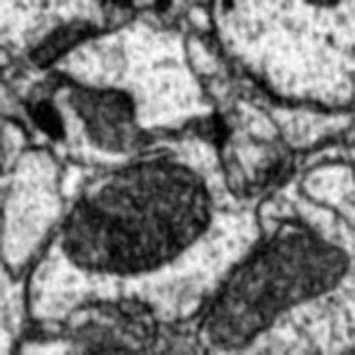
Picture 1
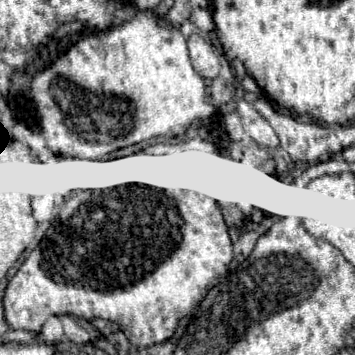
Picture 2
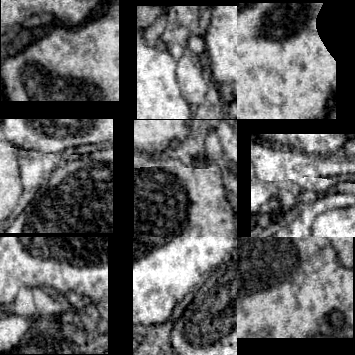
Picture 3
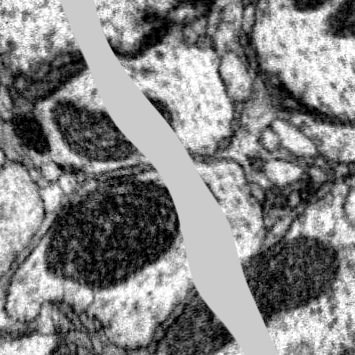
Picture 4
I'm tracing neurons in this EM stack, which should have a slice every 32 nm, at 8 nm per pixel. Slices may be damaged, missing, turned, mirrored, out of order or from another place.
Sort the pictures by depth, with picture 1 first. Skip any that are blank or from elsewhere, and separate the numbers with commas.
1, 2, 3, 4

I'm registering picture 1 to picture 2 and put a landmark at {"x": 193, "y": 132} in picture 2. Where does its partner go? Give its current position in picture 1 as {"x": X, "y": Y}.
{"x": 191, "y": 132}

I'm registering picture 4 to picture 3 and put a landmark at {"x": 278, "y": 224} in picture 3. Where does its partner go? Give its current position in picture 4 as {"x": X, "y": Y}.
{"x": 309, "y": 201}

